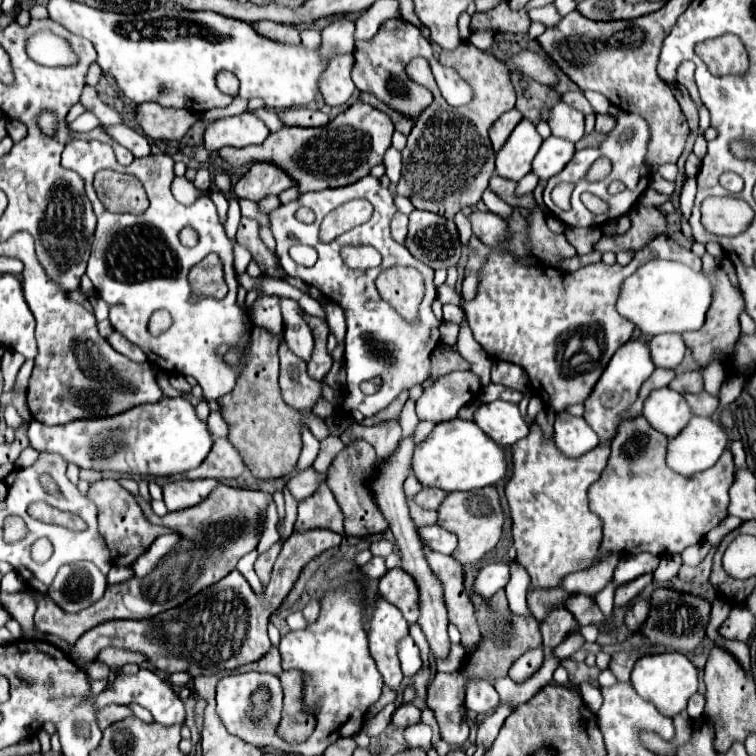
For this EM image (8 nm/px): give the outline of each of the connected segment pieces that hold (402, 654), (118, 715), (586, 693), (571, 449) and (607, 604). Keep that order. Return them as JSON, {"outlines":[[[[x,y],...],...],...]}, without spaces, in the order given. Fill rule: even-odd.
{"outlines":[[[[407,636],[403,642],[399,642],[399,660],[401,660],[401,670],[403,670],[405,678],[411,678],[421,668],[421,664],[423,664],[421,654],[411,636]]],[[[109,704],[109,706],[99,708],[99,710],[95,712],[95,716],[97,716],[97,724],[99,724],[101,730],[105,730],[107,726],[111,726],[111,724],[117,722],[117,720],[127,718],[129,714],[131,714],[131,710],[129,710],[127,706],[121,706],[121,704]]],[[[589,686],[589,688],[581,690],[581,696],[583,696],[583,702],[585,702],[585,706],[587,706],[587,708],[591,708],[591,712],[593,712],[593,714],[597,714],[597,710],[601,708],[601,702],[603,702],[599,688],[593,688],[593,686]]],[[[561,412],[555,420],[555,446],[569,458],[579,458],[583,452],[593,450],[599,444],[595,432],[591,432],[589,424],[583,418]]],[[[609,582],[607,588],[602,590],[602,595],[597,595],[595,599],[600,610],[609,620],[613,620],[613,592],[615,592],[615,586],[613,582]]]]}

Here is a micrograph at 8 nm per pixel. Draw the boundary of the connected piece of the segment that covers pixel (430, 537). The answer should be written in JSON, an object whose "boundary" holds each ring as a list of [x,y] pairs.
{"boundary":[[[437,524],[419,528],[417,532],[419,532],[421,540],[425,540],[425,544],[427,544],[431,550],[435,550],[435,552],[451,554],[451,552],[455,552],[455,548],[457,548],[457,538],[455,538],[451,532],[447,532],[445,528],[439,528]]]}

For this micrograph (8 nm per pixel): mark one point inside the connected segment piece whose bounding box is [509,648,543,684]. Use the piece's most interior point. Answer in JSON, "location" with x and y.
{"location":[528,664]}

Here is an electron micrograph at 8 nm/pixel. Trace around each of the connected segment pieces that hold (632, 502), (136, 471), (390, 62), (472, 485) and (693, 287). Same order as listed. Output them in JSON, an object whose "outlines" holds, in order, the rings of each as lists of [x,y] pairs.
{"outlines":[[[[643,416],[625,420],[619,426],[611,442],[609,462],[601,478],[589,488],[589,510],[603,522],[603,540],[595,564],[607,554],[621,552],[679,554],[701,542],[727,516],[729,488],[735,478],[731,450],[725,450],[715,466],[693,476],[683,476],[667,468],[665,450],[667,438],[653,430]]],[[[183,396],[179,398],[161,398],[155,404],[139,404],[135,408],[129,408],[127,412],[105,416],[105,418],[85,418],[85,420],[73,420],[67,424],[57,426],[45,426],[33,420],[29,424],[29,442],[37,452],[55,452],[61,454],[67,462],[73,462],[75,466],[83,470],[99,470],[99,472],[119,472],[129,474],[133,478],[161,478],[161,476],[173,476],[187,472],[191,468],[197,468],[205,456],[209,454],[213,446],[211,432],[205,422],[201,422],[195,414],[195,408],[191,402]]],[[[403,18],[387,20],[381,24],[379,32],[373,40],[357,40],[355,42],[355,66],[353,66],[353,82],[361,92],[373,92],[387,106],[397,108],[405,116],[419,116],[423,108],[433,102],[433,94],[423,86],[411,82],[405,74],[405,66],[409,60],[417,56],[433,56],[431,44],[421,36],[421,30]]],[[[453,418],[437,424],[433,432],[415,446],[411,470],[423,486],[433,486],[443,492],[477,490],[491,486],[505,476],[505,454],[491,438],[487,438],[475,422]]],[[[651,260],[623,280],[615,308],[623,318],[631,320],[631,324],[645,336],[655,336],[667,332],[683,334],[687,330],[699,330],[703,326],[709,304],[711,286],[701,272],[693,272],[679,262]]]]}

